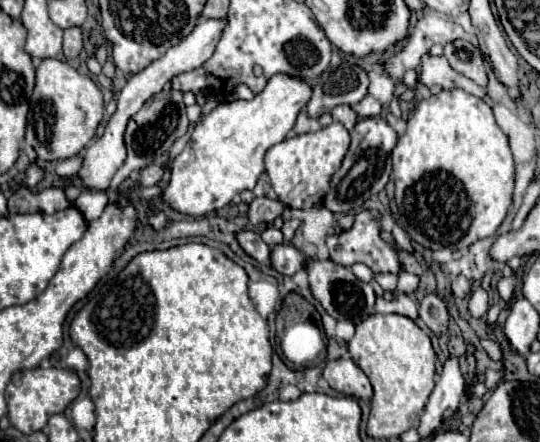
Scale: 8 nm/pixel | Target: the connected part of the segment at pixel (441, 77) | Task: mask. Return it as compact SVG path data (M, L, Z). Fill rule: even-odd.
M424 54L420 60L420 72L418 72L418 80L424 86L434 86L440 84L444 90L450 88L462 88L474 96L484 98L486 90L480 88L478 84L470 82L470 78L458 74L456 70L452 70L452 66L446 62L444 56L432 56L432 54Z

